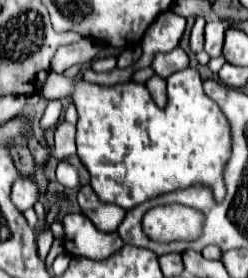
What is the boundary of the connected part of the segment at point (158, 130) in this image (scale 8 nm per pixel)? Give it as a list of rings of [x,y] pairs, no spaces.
[[[187,67],[187,69],[181,69],[179,73],[173,73],[171,77],[167,77],[167,105],[163,109],[155,105],[155,101],[149,95],[149,89],[145,87],[145,84],[127,81],[127,83],[119,83],[119,85],[95,85],[95,83],[83,81],[81,77],[67,77],[67,75],[55,73],[55,71],[51,71],[51,75],[47,77],[47,83],[43,83],[41,95],[45,99],[49,99],[49,101],[51,99],[69,99],[71,103],[75,103],[77,113],[79,113],[79,121],[77,121],[77,157],[87,167],[87,171],[91,175],[91,187],[95,189],[95,193],[99,195],[99,199],[103,203],[113,203],[113,205],[119,205],[123,209],[133,209],[139,203],[145,203],[145,201],[149,201],[153,197],[159,197],[159,195],[165,195],[165,193],[173,193],[173,191],[179,191],[179,189],[187,189],[187,187],[193,187],[193,185],[203,185],[207,189],[213,189],[215,201],[223,201],[223,195],[225,195],[223,167],[225,167],[225,163],[227,163],[227,159],[231,155],[231,135],[229,135],[227,119],[223,119],[219,107],[203,93],[201,77],[199,77],[199,71],[197,69]]]

